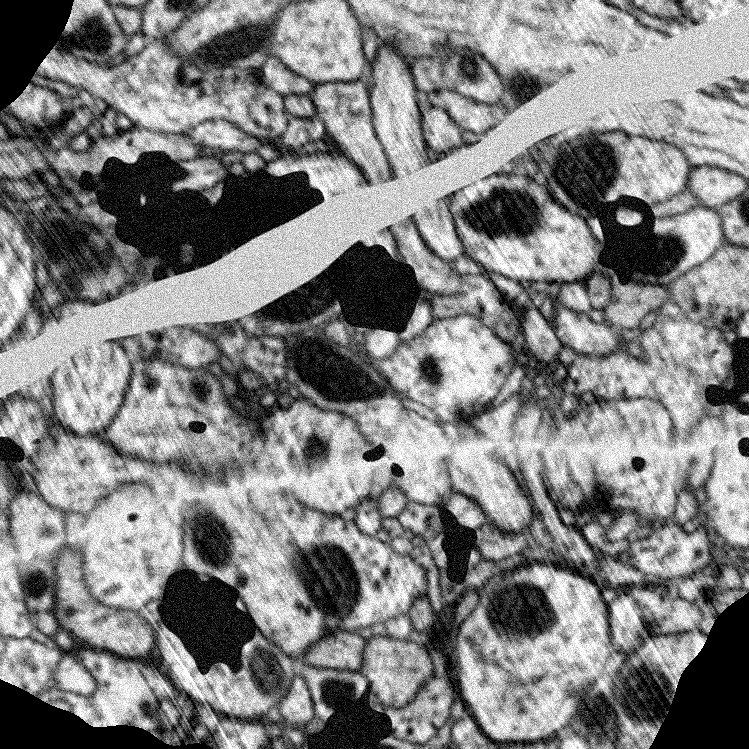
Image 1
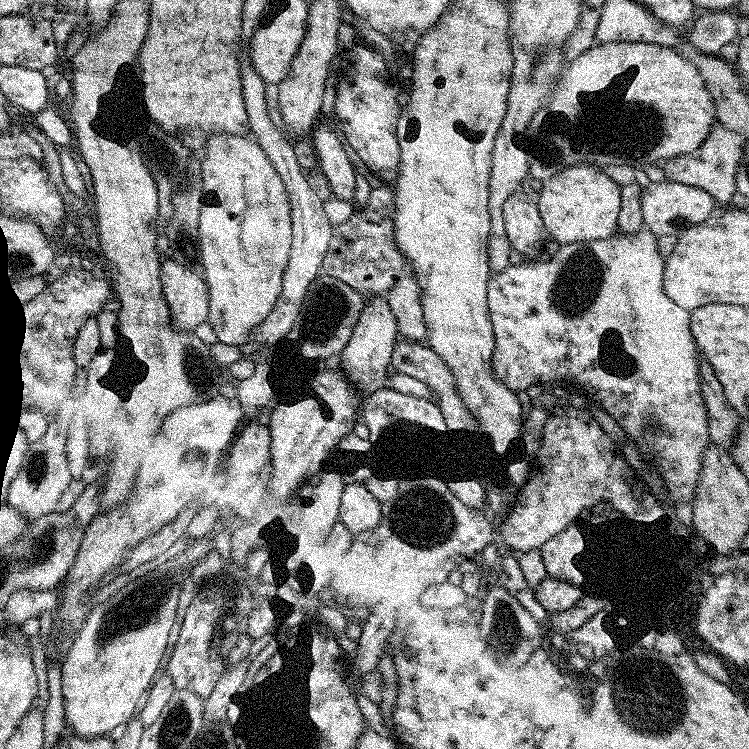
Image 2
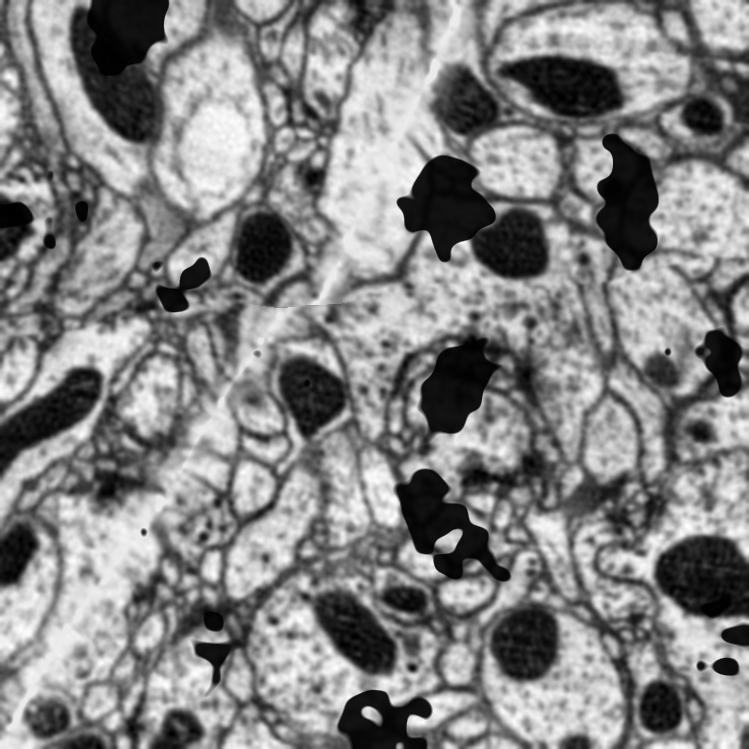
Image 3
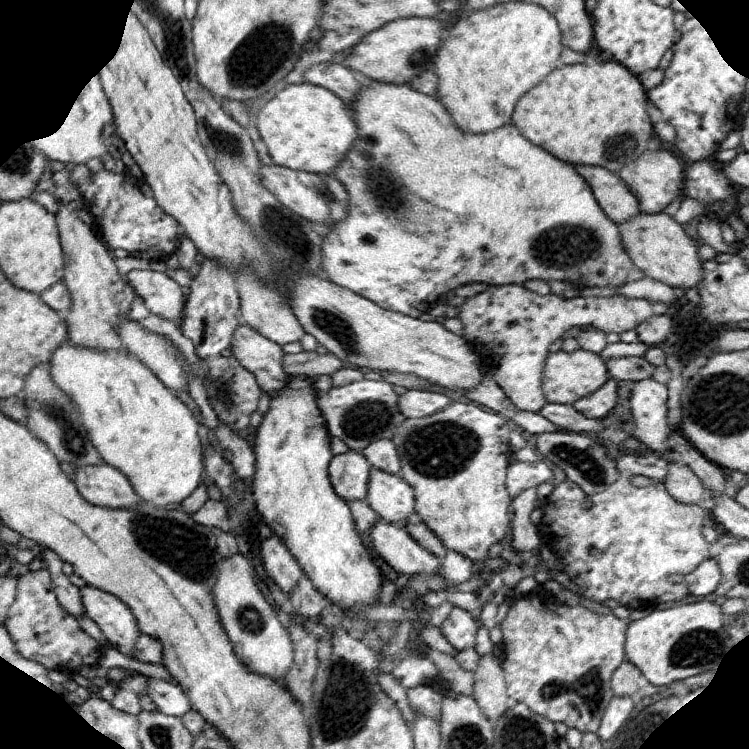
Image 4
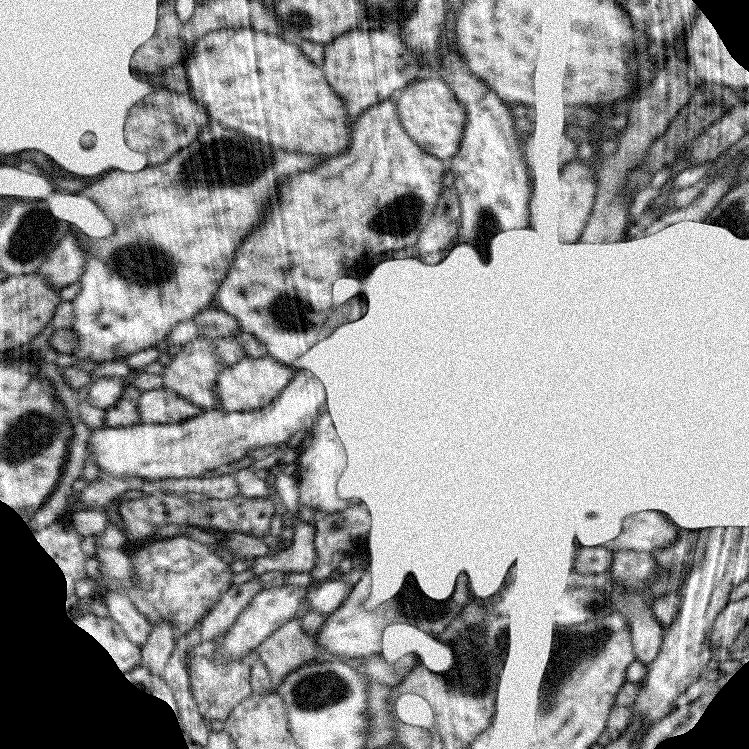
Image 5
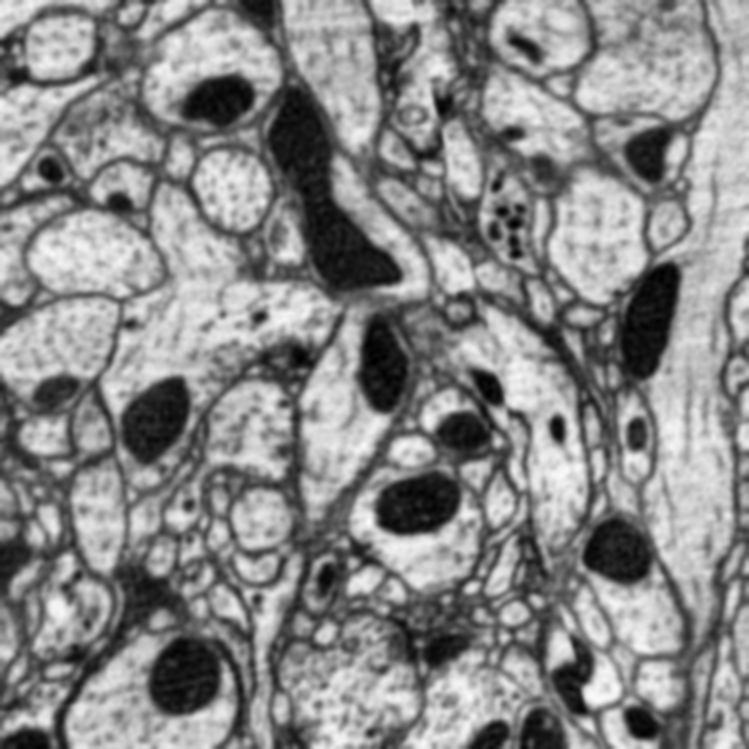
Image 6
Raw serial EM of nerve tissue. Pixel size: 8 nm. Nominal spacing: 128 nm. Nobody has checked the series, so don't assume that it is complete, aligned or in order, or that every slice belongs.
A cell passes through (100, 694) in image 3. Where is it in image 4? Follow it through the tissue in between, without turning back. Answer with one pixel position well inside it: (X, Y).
(489, 689)

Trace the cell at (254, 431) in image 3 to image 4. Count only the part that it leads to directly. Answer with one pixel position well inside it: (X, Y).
(349, 474)

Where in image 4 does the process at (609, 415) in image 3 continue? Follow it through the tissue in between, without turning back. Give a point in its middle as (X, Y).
(657, 245)

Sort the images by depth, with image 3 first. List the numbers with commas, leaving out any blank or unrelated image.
3, 2, 4, 6, 1, 5

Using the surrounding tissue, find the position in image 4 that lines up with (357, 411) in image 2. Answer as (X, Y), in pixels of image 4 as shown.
(316, 434)

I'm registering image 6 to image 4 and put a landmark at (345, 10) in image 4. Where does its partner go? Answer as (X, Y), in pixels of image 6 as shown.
(123, 134)

